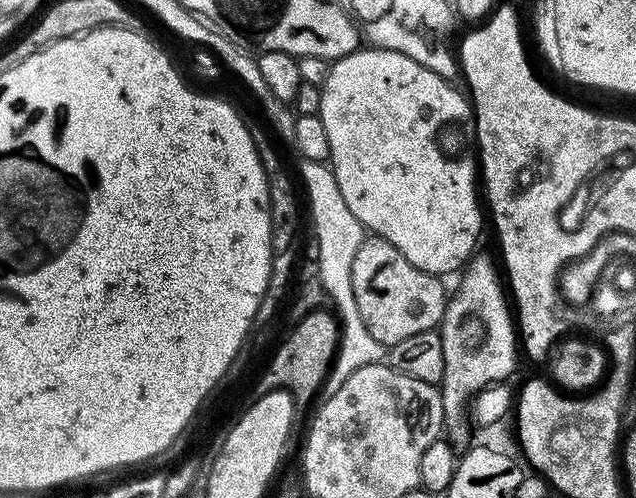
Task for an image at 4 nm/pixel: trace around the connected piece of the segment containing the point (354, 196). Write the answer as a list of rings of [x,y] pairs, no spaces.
[[[362,46],[359,47],[358,51],[333,61],[329,68],[330,73],[327,74],[326,81],[321,81],[320,84],[322,97],[320,98],[318,115],[324,122],[325,132],[328,133],[328,146],[330,147],[328,164],[336,178],[336,186],[340,186],[340,194],[344,194],[344,202],[348,202],[348,210],[352,210],[352,214],[356,214],[356,218],[362,223],[362,227],[367,233],[392,242],[392,246],[396,246],[396,250],[400,250],[400,254],[404,254],[404,258],[408,258],[408,262],[412,262],[412,266],[439,278],[446,278],[449,272],[457,273],[479,247],[477,245],[478,235],[482,232],[484,208],[480,203],[480,176],[476,171],[475,161],[446,155],[442,151],[440,133],[447,126],[457,125],[457,120],[462,120],[465,116],[467,119],[471,115],[472,108],[467,97],[465,95],[462,97],[453,88],[455,85],[440,74],[420,66],[420,62],[412,62],[412,58],[399,52],[393,52],[390,48]]]

